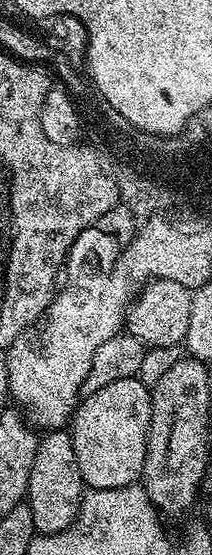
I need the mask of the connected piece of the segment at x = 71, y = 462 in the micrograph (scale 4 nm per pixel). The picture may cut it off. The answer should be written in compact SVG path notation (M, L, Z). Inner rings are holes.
M66 429L46 431L39 438L39 447L29 472L25 505L33 512L33 524L39 534L56 534L71 526L79 514L85 487L81 468L77 468L77 456L73 452L73 440Z

